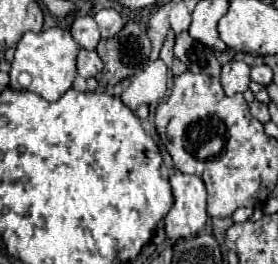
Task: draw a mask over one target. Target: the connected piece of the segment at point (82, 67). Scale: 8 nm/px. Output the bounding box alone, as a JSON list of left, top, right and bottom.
[77,47,103,79]

